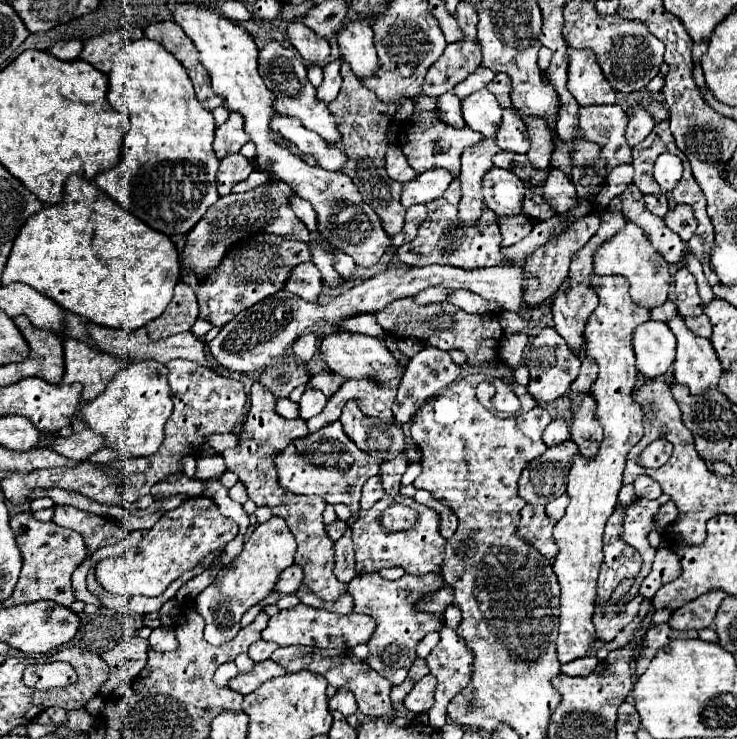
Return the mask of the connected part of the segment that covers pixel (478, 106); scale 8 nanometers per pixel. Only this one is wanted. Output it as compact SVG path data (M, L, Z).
M478 90L462 100L462 116L466 126L480 132L482 136L494 136L502 118L502 108L492 92Z

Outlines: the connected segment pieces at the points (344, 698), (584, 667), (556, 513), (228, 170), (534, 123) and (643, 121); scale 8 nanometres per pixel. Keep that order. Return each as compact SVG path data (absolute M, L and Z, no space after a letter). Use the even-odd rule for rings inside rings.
M338 688L336 696L330 698L328 704L330 704L330 710L338 710L344 716L350 716L350 714L356 714L358 712L356 698L354 698L352 690L348 690L348 688Z
M588 654L586 658L580 658L580 660L562 664L562 672L568 674L568 676L586 676L586 674L590 674L596 668L598 662L600 660L594 654Z
M562 494L560 498L556 498L554 502L550 502L546 506L546 512L552 520L560 520L566 514L566 506L568 506L568 498L566 498L566 494Z
M226 154L226 158L220 160L220 166L218 166L218 194L220 196L226 196L230 194L232 186L246 180L250 176L254 168L250 166L248 158L244 158L242 154Z
M522 116L522 118L526 122L528 136L530 136L530 150L526 152L526 156L534 168L546 170L546 166L550 166L550 154L554 150L552 132L546 120L542 118L530 118L530 116Z
M636 112L632 114L630 122L628 122L628 130L626 130L626 140L630 146L636 146L650 130L654 128L654 120L648 112Z

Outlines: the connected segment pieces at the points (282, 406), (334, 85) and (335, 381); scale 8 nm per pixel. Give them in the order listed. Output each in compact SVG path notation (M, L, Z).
M278 400L276 412L284 418L298 418L298 406L292 400Z
M334 60L334 62L330 62L328 66L324 66L324 80L322 80L322 84L316 88L318 98L320 98L322 102L330 104L330 102L338 96L340 86L342 86L340 60Z
M320 372L320 374L314 374L308 384L318 388L318 390L322 390L326 394L326 398L332 398L336 394L336 390L344 384L344 378L338 378L338 374Z

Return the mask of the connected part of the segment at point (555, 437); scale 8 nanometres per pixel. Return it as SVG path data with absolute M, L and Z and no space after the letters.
M554 418L554 420L546 426L542 438L544 438L544 444L546 444L546 446L554 446L554 444L560 444L560 442L570 440L568 422L566 422L564 418Z

